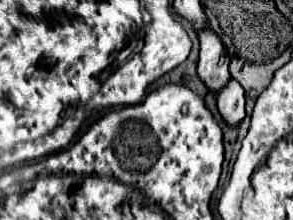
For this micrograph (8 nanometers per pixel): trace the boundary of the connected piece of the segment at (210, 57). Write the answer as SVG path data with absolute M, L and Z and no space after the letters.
M211 28L199 30L197 36L201 42L197 74L209 90L217 92L217 88L225 86L225 82L229 80L229 54L221 38Z

